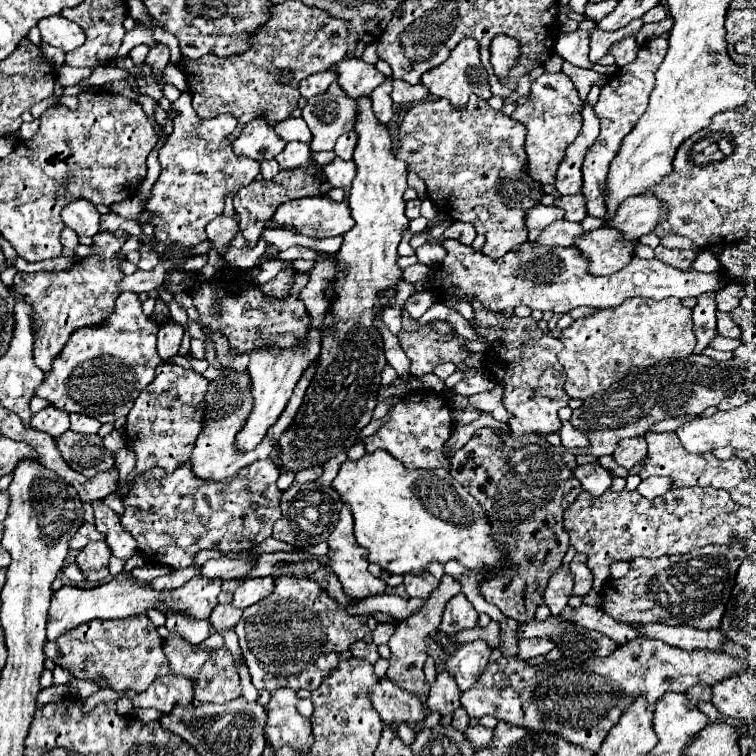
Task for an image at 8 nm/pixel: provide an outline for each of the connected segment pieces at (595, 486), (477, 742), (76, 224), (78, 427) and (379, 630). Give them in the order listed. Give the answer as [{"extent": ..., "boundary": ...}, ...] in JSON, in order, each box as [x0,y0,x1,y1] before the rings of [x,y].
[{"extent":[573,464,613,496],"boundary":[[[585,464],[585,466],[577,466],[573,470],[573,476],[581,482],[583,490],[587,490],[591,496],[601,496],[607,488],[611,488],[613,484],[613,476],[609,474],[607,468],[603,468],[601,464]]]},{"extent":[463,724,493,750],"boundary":[[[477,724],[477,726],[469,726],[463,734],[467,736],[469,744],[471,744],[475,750],[481,750],[481,748],[487,746],[487,744],[491,742],[491,738],[493,738],[493,730],[483,728],[483,726],[479,726],[479,724]]]},{"extent":[63,200,101,236],"boundary":[[[75,200],[63,208],[65,226],[73,228],[79,236],[95,236],[101,230],[101,214],[89,200]]]},{"extent":[71,414,101,434],"boundary":[[[71,414],[71,430],[79,432],[79,434],[95,434],[101,428],[101,422],[91,418],[91,416],[83,416],[83,414]]]},{"extent":[371,622,395,646],"boundary":[[[381,622],[377,624],[377,628],[371,632],[373,634],[373,642],[379,646],[379,644],[387,644],[389,638],[395,634],[395,624],[393,622]]]}]

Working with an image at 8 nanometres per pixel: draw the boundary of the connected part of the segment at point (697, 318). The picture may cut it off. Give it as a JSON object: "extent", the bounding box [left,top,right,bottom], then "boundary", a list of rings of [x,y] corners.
{"extent":[693,292,717,354],"boundary":[[[707,292],[707,296],[699,296],[697,306],[693,308],[693,332],[697,336],[695,354],[701,354],[717,336],[715,314],[717,314],[715,292]]]}

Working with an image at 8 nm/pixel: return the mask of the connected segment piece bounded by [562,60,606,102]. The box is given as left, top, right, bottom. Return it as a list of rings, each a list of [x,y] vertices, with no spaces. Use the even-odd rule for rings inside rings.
[[[565,60],[563,61],[562,72],[571,78],[577,88],[579,97],[583,102],[585,101],[593,84],[599,84],[599,86],[604,86],[606,84],[606,79],[603,80],[603,76],[596,71],[571,65]]]

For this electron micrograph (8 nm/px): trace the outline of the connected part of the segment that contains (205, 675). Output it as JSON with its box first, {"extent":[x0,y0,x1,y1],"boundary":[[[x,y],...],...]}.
{"extent":[193,648,241,704],"boundary":[[[225,648],[214,650],[219,657],[213,656],[207,666],[199,672],[195,680],[195,700],[193,704],[215,702],[225,704],[241,696],[241,680],[233,668],[233,656]]]}

